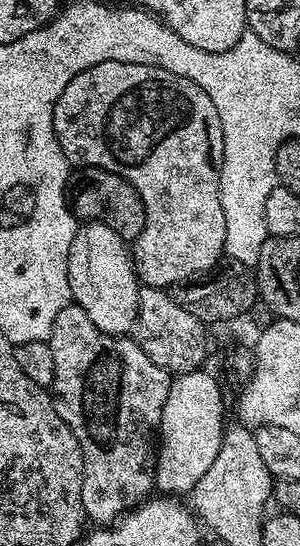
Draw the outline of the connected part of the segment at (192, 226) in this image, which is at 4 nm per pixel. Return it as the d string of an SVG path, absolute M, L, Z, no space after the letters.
M106 60L102 64L94 64L94 68L79 70L72 77L70 84L58 96L54 104L54 132L62 152L69 163L76 168L105 170L122 176L142 196L142 204L146 208L146 224L142 232L131 243L130 253L132 265L136 267L136 277L144 286L167 288L175 282L186 282L203 276L225 257L226 216L222 216L222 196L220 195L220 165L224 159L224 141L222 140L222 124L218 120L218 108L214 108L214 100L198 88L186 76L174 76L174 72L166 72L166 68L158 68L150 64L130 64L118 60Z

